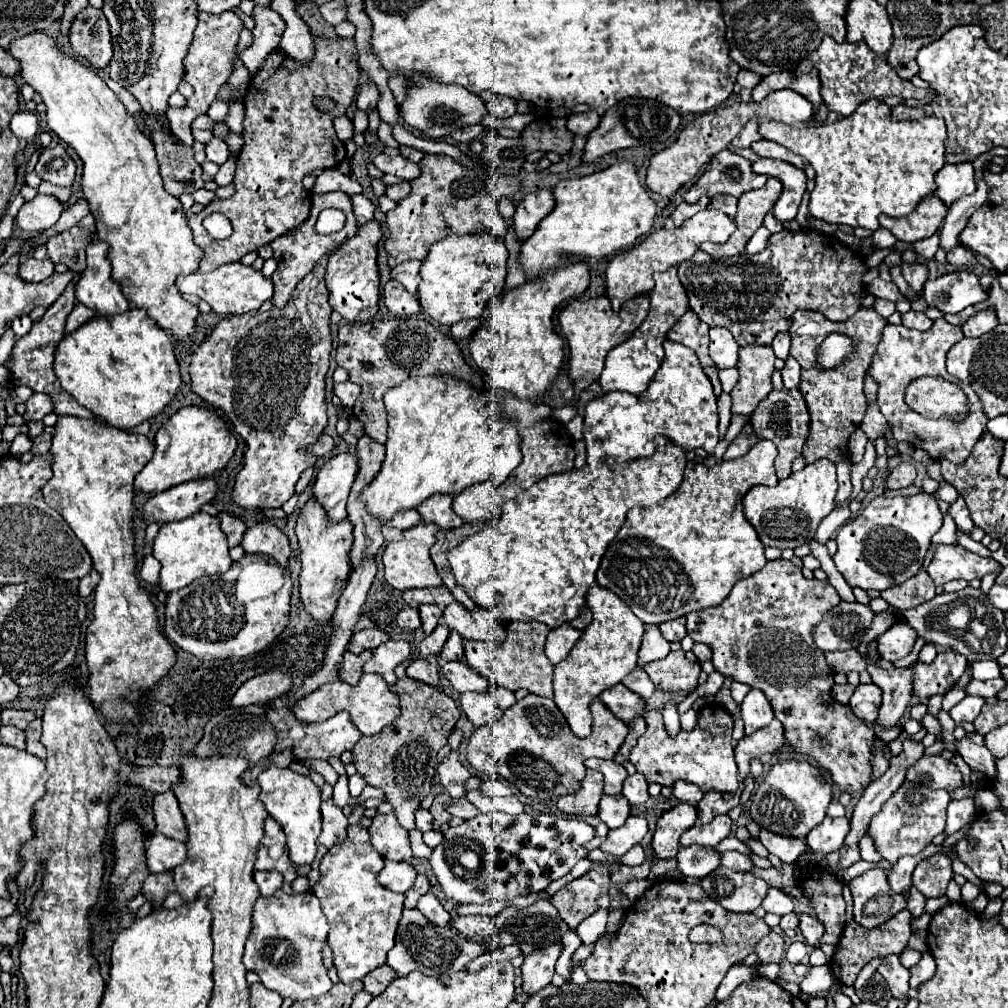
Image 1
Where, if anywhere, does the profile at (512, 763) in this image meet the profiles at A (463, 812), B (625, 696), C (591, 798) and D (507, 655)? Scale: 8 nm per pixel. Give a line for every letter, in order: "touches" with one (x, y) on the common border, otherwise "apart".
A: apart
B: touches (611, 711)
C: touches (576, 790)
D: touches (541, 695)

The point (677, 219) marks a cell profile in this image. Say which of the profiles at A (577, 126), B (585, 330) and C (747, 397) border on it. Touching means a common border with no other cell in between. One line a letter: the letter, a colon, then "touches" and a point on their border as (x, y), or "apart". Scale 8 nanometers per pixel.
A: apart
B: apart
C: apart

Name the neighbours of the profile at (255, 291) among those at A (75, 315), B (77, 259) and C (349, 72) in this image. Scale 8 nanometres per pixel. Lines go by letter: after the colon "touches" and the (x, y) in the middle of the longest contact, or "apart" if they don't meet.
A: apart
B: apart
C: touches (218, 267)

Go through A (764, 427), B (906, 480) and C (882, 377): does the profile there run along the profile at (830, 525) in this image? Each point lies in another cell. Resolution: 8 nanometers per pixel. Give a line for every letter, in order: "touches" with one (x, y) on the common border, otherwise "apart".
A: apart
B: apart
C: apart

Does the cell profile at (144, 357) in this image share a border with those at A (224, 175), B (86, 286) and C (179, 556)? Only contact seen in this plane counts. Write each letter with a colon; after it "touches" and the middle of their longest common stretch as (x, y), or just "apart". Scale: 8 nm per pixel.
A: apart
B: touches (113, 313)
C: apart

